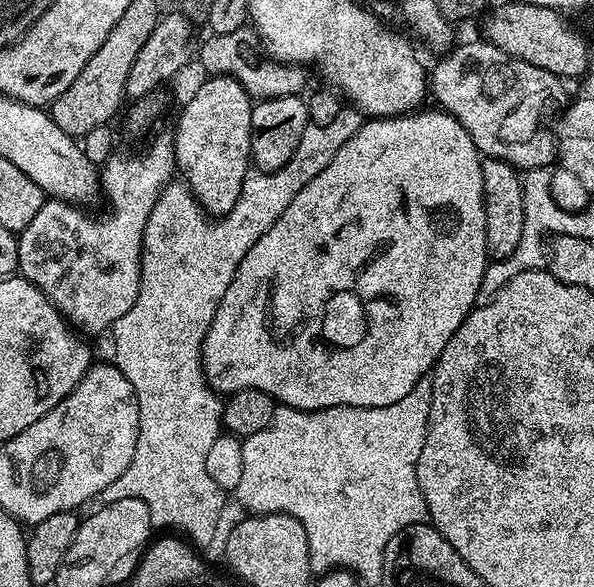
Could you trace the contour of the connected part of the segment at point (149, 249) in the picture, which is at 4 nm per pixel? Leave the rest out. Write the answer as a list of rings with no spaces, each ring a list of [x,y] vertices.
[[[289,160],[282,168],[267,172],[249,173],[248,179],[242,184],[242,192],[238,196],[238,204],[229,214],[210,220],[209,215],[196,202],[192,190],[183,180],[173,180],[161,190],[154,208],[150,212],[150,220],[146,220],[142,252],[140,253],[140,287],[138,296],[134,300],[134,308],[122,316],[112,325],[110,337],[112,346],[116,349],[114,364],[130,380],[136,393],[138,402],[160,402],[160,398],[180,398],[180,402],[168,402],[168,406],[156,406],[160,410],[160,418],[164,418],[164,410],[176,410],[176,406],[200,406],[200,410],[184,410],[184,418],[180,418],[180,410],[176,410],[176,422],[168,426],[172,430],[172,450],[168,446],[148,446],[148,438],[152,434],[160,434],[160,426],[164,422],[144,422],[138,424],[138,443],[140,450],[134,448],[136,462],[130,460],[130,466],[136,470],[126,468],[110,488],[101,492],[99,501],[107,504],[137,498],[150,508],[150,520],[153,527],[164,532],[175,532],[185,539],[191,540],[197,547],[208,546],[216,538],[216,529],[220,526],[220,513],[224,510],[225,491],[221,490],[214,480],[210,480],[206,472],[206,452],[210,452],[210,444],[222,433],[222,419],[224,416],[224,402],[221,395],[214,393],[212,402],[208,402],[208,394],[213,389],[204,380],[204,369],[200,359],[200,349],[204,343],[206,332],[216,315],[218,304],[222,296],[226,296],[226,288],[230,288],[230,280],[234,280],[234,272],[238,264],[242,264],[242,256],[254,248],[254,244],[286,212],[290,200],[310,180],[314,180],[314,170],[300,172],[298,166],[308,162]]]

